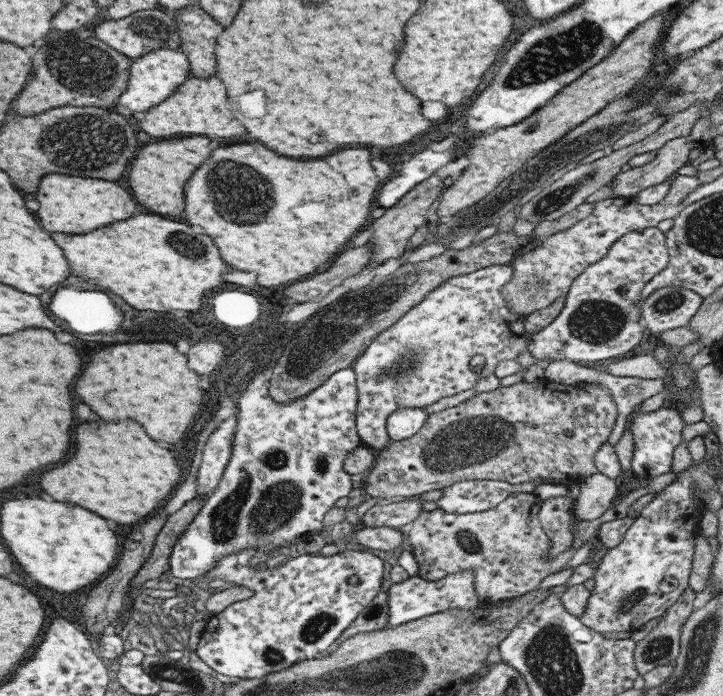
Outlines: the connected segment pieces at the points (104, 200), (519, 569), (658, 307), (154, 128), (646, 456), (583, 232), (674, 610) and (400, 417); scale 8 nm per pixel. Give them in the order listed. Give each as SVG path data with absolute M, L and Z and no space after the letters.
M60 173L44 176L40 180L40 186L34 198L40 204L36 212L40 226L52 232L70 235L92 232L96 228L102 228L116 220L126 220L128 216L134 216L140 212L138 202L116 182L81 176L62 176Z
M512 492L508 498L487 511L456 514L437 508L420 513L406 527L412 554L418 562L417 576L424 580L442 580L449 574L471 570L474 590L480 602L498 603L532 591L543 578L558 572L575 553L570 547L556 556L547 556L551 542L539 521L541 504L541 499L534 493Z
M665 286L642 301L641 316L652 333L686 327L702 301L692 290Z
M188 77L176 90L168 95L160 104L156 104L140 117L140 128L152 136L162 139L189 137L200 134L203 137L244 136L244 126L232 116L228 110L226 88L218 78Z
M662 407L648 413L638 413L630 427L634 441L631 460L631 471L642 486L650 484L656 476L671 470L674 449L683 442L682 428L686 423L682 420L682 412L678 409Z
M678 175L671 180L668 194L656 205L642 205L629 197L594 199L594 209L590 216L586 216L568 230L554 234L540 248L510 264L514 269L514 278L501 290L509 308L529 315L536 309L550 306L558 297L566 297L576 276L580 276L591 264L604 258L620 236L640 228L656 227L663 220L676 218L683 208L685 196L700 185L702 182L695 176Z
M689 586L686 587L680 598L660 617L657 626L645 638L636 642L633 657L640 675L677 659L681 632L693 611L694 598L696 593Z
M400 408L387 418L387 433L392 441L407 439L423 427L429 417L421 408Z

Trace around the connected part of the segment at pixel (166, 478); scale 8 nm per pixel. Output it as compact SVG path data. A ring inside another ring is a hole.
M134 420L82 422L74 428L74 450L68 460L42 472L40 486L62 502L74 502L118 524L137 525L166 504L184 472L170 450L160 448Z

